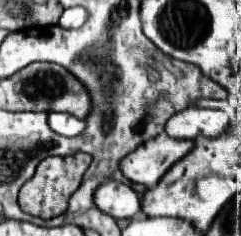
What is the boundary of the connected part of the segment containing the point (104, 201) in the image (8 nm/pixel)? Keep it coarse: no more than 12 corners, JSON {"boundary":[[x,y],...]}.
{"boundary":[[107,179],[95,191],[95,205],[115,219],[141,213],[129,185]]}

